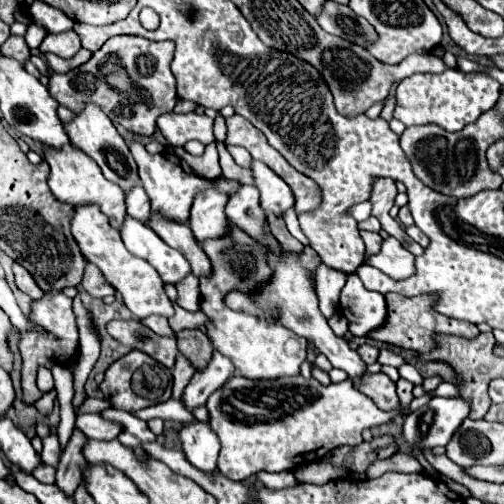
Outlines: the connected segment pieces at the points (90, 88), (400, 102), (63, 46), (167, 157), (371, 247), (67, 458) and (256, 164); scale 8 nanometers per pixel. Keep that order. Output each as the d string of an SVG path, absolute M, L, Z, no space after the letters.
M113 36L103 44L101 50L97 50L91 56L89 62L85 62L77 70L71 70L67 74L53 74L49 78L47 90L59 104L67 106L73 112L81 110L81 106L85 106L85 102L95 102L115 124L121 124L123 128L127 128L135 134L151 136L155 130L157 118L165 112L171 112L173 106L177 104L175 78L169 68L171 58L173 58L173 42L169 42L169 40L151 42L151 40L137 38L137 36Z
M457 68L441 74L413 74L399 82L395 118L405 126L437 124L445 130L463 130L469 122L475 122L483 112L491 110L499 98L501 84L487 74L465 74Z
M73 30L61 32L61 34L47 34L43 44L39 46L39 50L43 54L51 52L51 54L57 54L61 58L73 58L79 52L79 48L81 48L79 36Z
M129 142L129 150L137 162L139 168L139 178L141 178L141 186L145 188L147 196L151 198L151 210L157 210L161 214L165 214L165 218L173 218L177 222L187 222L189 220L189 210L191 210L191 202L193 202L193 194L197 190L205 190L209 186L217 186L219 190L225 190L225 194L231 194L239 182L237 180L205 180L201 176L197 176L187 162L171 156L171 154L149 154L145 150L145 146L141 142Z
M361 232L361 236L363 236L363 240L365 240L365 246L367 246L367 258L369 256L373 256L373 254L377 254L377 250L381 248L381 242L383 242L383 238L379 236L379 234L373 234L373 232Z
M75 428L69 440L69 446L61 454L57 474L55 474L55 484L65 496L73 496L77 486L81 484L81 466L85 466L81 446L85 444L85 438L87 436Z
M251 160L251 172L255 178L255 186L261 194L261 208L265 212L273 212L281 216L295 204L293 192L289 190L287 182L283 182L267 164L259 160Z

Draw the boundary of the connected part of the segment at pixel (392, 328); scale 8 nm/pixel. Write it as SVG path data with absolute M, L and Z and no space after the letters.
M387 294L387 310L389 310L389 326L385 330L377 330L377 334L369 334L375 340L397 344L415 352L429 352L433 350L433 334L455 334L455 336L467 336L475 338L479 334L479 328L471 322L457 322L453 318L445 318L437 314L429 306L429 298L425 296L415 296L415 298L405 298L399 294Z

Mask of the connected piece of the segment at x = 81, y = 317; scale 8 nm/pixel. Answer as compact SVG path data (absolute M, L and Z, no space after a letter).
M79 296L73 300L73 310L77 314L79 346L81 346L81 354L79 354L79 362L77 362L77 372L73 372L73 407L75 412L77 412L78 406L84 402L86 397L84 390L85 380L87 380L89 372L93 370L93 364L97 362L101 348L99 348L99 338L91 330L91 316L83 308Z

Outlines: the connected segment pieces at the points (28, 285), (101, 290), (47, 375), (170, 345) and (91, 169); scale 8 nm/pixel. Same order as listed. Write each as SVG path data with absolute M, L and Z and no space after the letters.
M17 262L13 264L13 274L15 274L15 284L17 284L17 288L21 292L25 292L27 296L31 296L33 300L37 300L37 298L43 296L43 290L37 286L37 282L33 280L33 276L23 266L19 266Z
M87 264L85 278L83 278L83 284L81 284L81 286L83 286L91 296L97 296L97 298L115 294L113 286L105 280L105 276L101 274L101 270L97 270L97 266L93 266L93 264Z
M41 370L41 374L37 374L37 388L41 392L53 392L55 386L53 386L53 376L49 370Z
M113 320L107 324L109 334L119 340L121 344L127 344L131 348L137 348L157 362L161 362L167 368L173 368L175 358L179 354L175 338L171 336L159 336L153 334L147 326L141 326L141 322L135 320Z
M65 144L59 150L45 148L43 154L45 154L45 162L51 166L49 188L59 200L69 202L73 206L83 206L85 202L93 202L93 204L101 206L101 212L109 216L109 220L113 222L115 228L121 226L121 220L125 218L125 194L117 184L109 182L103 176L103 172L99 170L99 166L95 164L93 158L89 158L85 152L81 152L73 144Z

